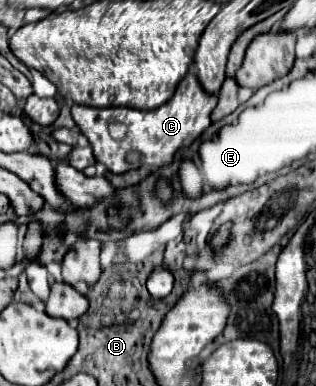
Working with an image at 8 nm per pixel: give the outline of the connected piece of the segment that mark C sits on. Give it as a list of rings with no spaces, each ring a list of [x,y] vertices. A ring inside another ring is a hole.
[[[189,71],[177,85],[175,95],[153,111],[139,111],[127,107],[85,107],[73,105],[71,113],[75,123],[79,125],[81,133],[89,139],[93,153],[99,163],[103,163],[113,173],[125,173],[139,165],[149,165],[151,169],[159,169],[161,165],[171,163],[177,149],[191,145],[209,125],[211,125],[211,111],[219,101],[217,93],[203,91],[197,75]],[[137,151],[141,159],[137,163],[127,161],[127,153]]]

